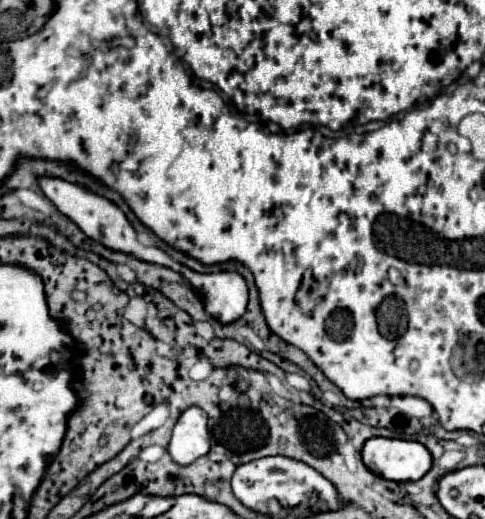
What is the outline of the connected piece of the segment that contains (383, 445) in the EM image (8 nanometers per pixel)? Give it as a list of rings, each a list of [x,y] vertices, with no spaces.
[[[373,437],[363,445],[363,463],[383,479],[417,481],[431,469],[431,453],[417,441]]]

